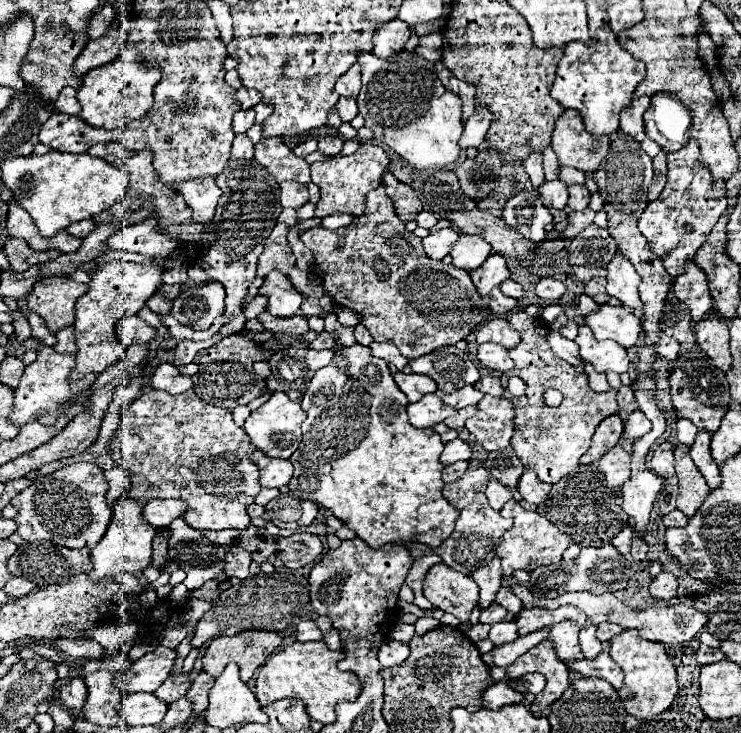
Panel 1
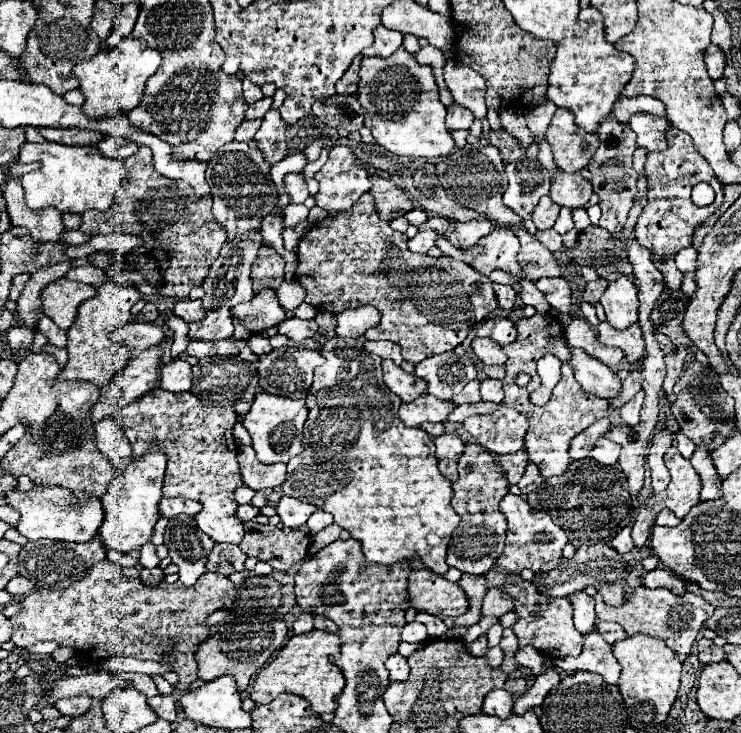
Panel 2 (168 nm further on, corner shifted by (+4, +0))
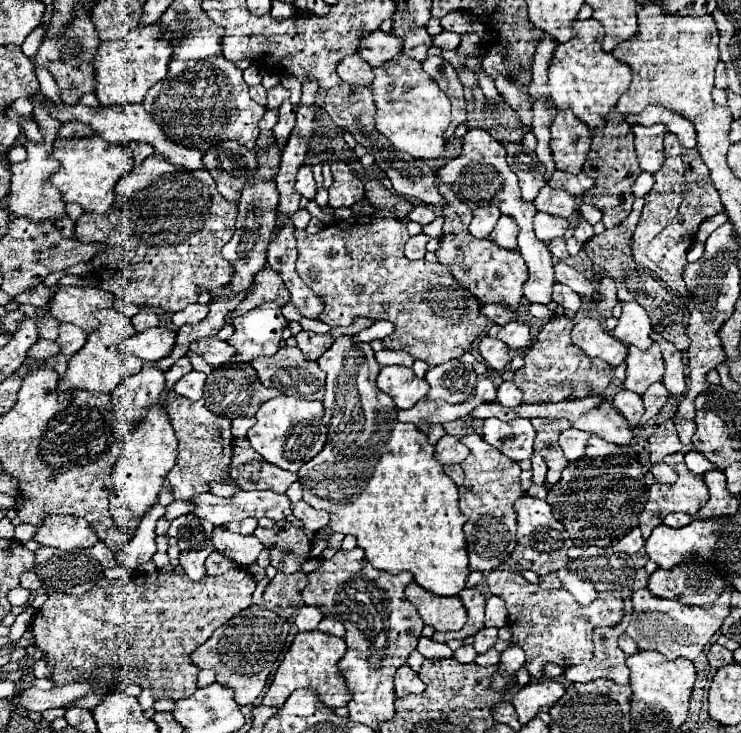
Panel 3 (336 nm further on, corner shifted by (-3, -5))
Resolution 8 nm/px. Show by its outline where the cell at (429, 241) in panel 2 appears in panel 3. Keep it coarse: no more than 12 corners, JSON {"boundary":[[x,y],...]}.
{"boundary":[[424,233],[410,237],[404,245],[408,259],[422,259],[430,237]]}

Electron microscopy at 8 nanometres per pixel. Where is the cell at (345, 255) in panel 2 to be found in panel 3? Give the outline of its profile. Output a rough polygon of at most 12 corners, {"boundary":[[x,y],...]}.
{"boundary":[[406,223],[296,229],[320,321],[386,319],[384,349],[430,367],[486,329],[444,265],[404,257]]}

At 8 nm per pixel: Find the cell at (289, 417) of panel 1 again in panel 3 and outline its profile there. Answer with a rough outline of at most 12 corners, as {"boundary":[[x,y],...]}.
{"boundary":[[274,397],[250,445],[298,473],[326,443],[322,401]]}

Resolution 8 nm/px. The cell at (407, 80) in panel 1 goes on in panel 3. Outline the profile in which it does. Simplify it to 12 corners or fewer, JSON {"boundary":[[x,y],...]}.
{"boundary":[[416,59],[376,67],[376,129],[416,159],[444,155],[450,99]]}

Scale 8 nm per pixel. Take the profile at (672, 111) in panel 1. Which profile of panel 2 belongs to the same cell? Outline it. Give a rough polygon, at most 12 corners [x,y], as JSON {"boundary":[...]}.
{"boundary":[[651,114],[631,116],[637,146],[649,152],[667,148],[669,120]]}

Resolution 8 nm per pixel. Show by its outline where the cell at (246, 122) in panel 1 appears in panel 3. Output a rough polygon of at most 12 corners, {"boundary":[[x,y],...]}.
{"boundary":[[284,85],[268,89],[268,109],[278,109],[290,91]]}

